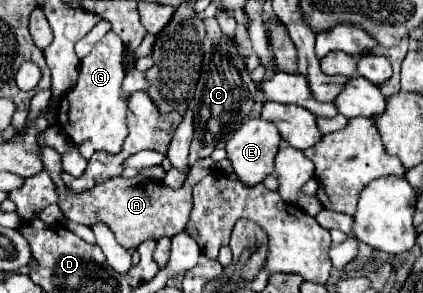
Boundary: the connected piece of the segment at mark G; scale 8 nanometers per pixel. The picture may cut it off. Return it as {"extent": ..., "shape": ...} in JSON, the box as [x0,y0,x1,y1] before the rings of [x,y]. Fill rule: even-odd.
{"extent":[57,30,131,154],"shape":[[[109,30],[103,40],[99,40],[91,54],[81,60],[79,66],[79,78],[75,88],[61,100],[59,112],[57,112],[57,124],[63,128],[63,132],[71,138],[73,144],[83,144],[85,140],[95,142],[97,152],[109,152],[117,154],[121,150],[121,144],[127,136],[127,102],[131,94],[121,92],[121,84],[125,78],[125,68],[123,68],[123,54],[125,46],[121,38]]]}

